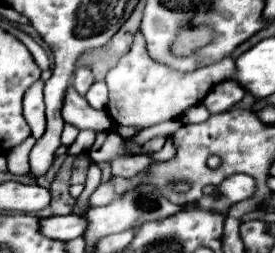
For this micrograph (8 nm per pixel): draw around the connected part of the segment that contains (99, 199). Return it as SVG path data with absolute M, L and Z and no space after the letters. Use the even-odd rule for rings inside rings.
M100 184L94 190L94 194L90 196L90 208L94 208L94 206L108 206L110 202L114 202L114 198L122 198L122 196L116 194L110 184Z

